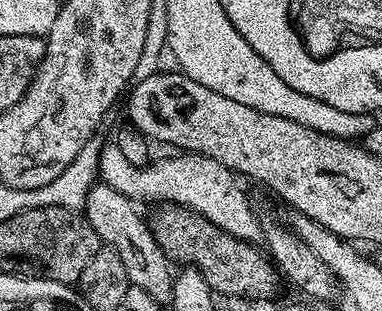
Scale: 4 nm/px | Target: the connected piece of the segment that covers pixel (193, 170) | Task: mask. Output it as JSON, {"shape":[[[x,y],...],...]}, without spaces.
{"shape":[[[116,142],[106,143],[102,150],[101,157],[98,162],[97,175],[100,183],[111,186],[115,190],[119,190],[124,196],[129,197],[134,202],[142,202],[141,200],[161,200],[157,202],[172,202],[177,206],[190,208],[191,211],[205,216],[215,226],[219,226],[225,232],[230,232],[232,236],[236,236],[238,240],[248,240],[257,242],[262,239],[263,227],[257,221],[257,216],[253,213],[253,208],[249,205],[249,200],[245,197],[245,192],[240,188],[238,177],[231,170],[227,170],[227,166],[219,166],[219,162],[215,162],[215,158],[207,158],[206,156],[194,156],[192,154],[169,154],[166,160],[154,159],[145,167],[132,165],[127,162],[126,155],[119,150]]]}

